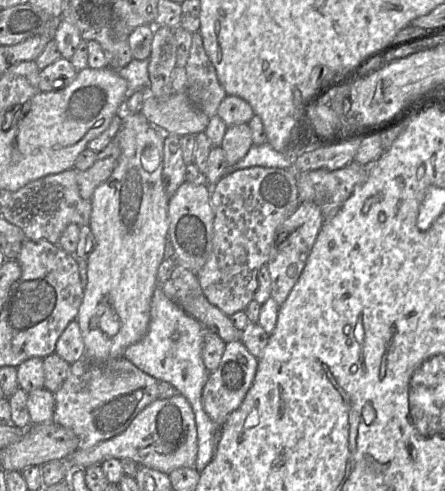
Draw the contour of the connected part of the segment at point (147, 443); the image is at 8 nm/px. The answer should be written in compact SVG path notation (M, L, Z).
M180 393L168 398L157 399L145 407L119 435L98 443L86 450L76 450L64 462L69 469L81 469L92 465L99 465L102 461L111 458L130 458L139 465L147 466L169 474L180 467L195 468L198 452L198 437L195 415L190 402Z

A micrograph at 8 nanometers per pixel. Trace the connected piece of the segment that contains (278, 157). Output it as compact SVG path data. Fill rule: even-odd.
M268 142L252 145L247 154L231 170L245 169L254 166L293 169L294 156L276 151Z

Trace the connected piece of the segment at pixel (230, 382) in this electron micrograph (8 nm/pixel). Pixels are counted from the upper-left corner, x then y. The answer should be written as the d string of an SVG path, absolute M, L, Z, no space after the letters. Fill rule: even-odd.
M240 341L226 343L221 362L216 370L210 372L202 392L204 409L219 429L243 403L254 382L257 368L258 359Z

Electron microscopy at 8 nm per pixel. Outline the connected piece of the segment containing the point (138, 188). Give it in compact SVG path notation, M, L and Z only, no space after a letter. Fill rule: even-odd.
M121 113L121 126L116 136L120 147L120 156L116 167L114 168L110 177L100 184L94 191L90 201L92 204L92 211L90 216L89 227L94 237L93 249L87 258L87 283L83 290L83 298L79 307L79 312L76 320L79 323L83 343L85 347L85 356L91 360L104 361L116 357L124 357L124 351L132 344L138 342L147 333L150 322L151 300L156 288L156 277L160 264L167 256L173 256L171 246L168 242L168 197L163 183L163 148L165 133L153 126L140 113Z

